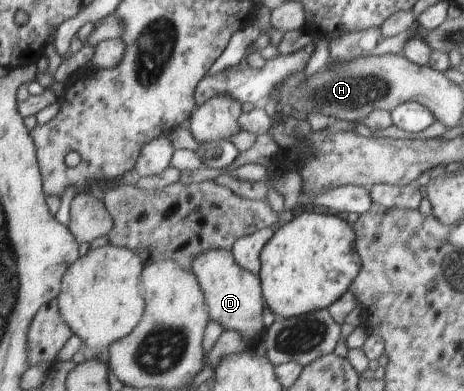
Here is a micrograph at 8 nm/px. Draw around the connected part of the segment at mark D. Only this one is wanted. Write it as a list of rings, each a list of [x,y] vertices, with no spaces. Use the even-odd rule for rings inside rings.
[[[206,251],[194,259],[192,267],[205,292],[205,299],[211,320],[218,322],[225,331],[240,333],[246,343],[254,346],[266,335],[266,327],[262,323],[262,309],[265,296],[262,290],[262,281],[259,275],[247,271],[237,263],[233,251]]]

